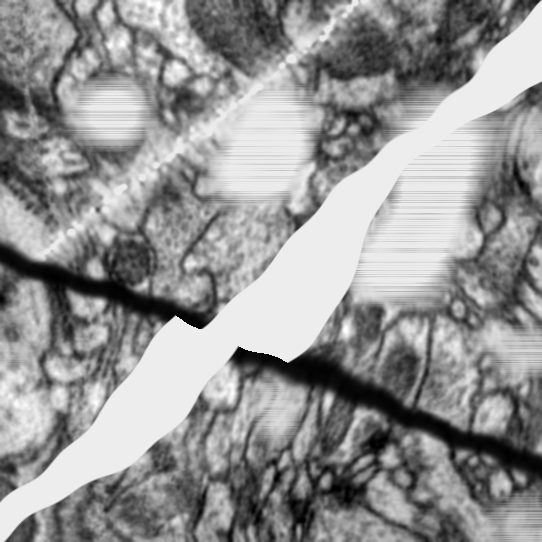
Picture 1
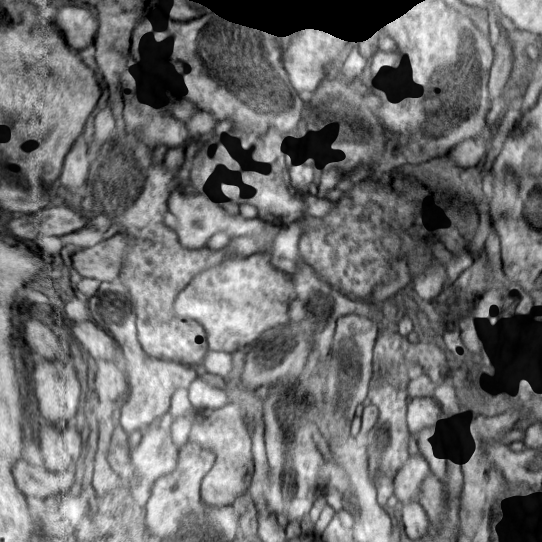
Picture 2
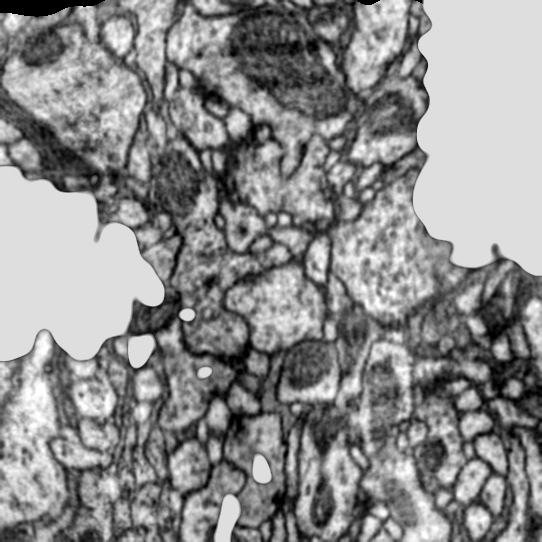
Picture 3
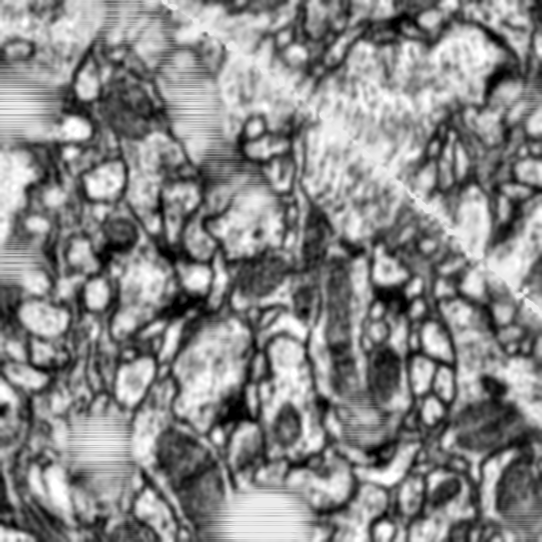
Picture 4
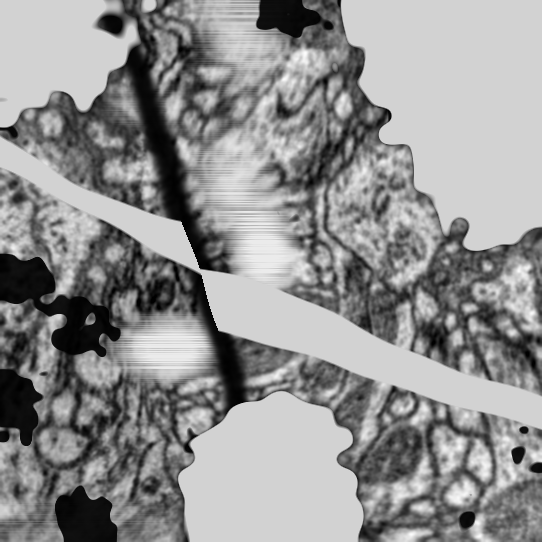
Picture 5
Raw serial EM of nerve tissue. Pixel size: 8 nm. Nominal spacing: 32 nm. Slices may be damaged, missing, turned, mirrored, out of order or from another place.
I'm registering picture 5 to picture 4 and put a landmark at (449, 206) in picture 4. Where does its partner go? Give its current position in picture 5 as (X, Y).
(496, 265)

